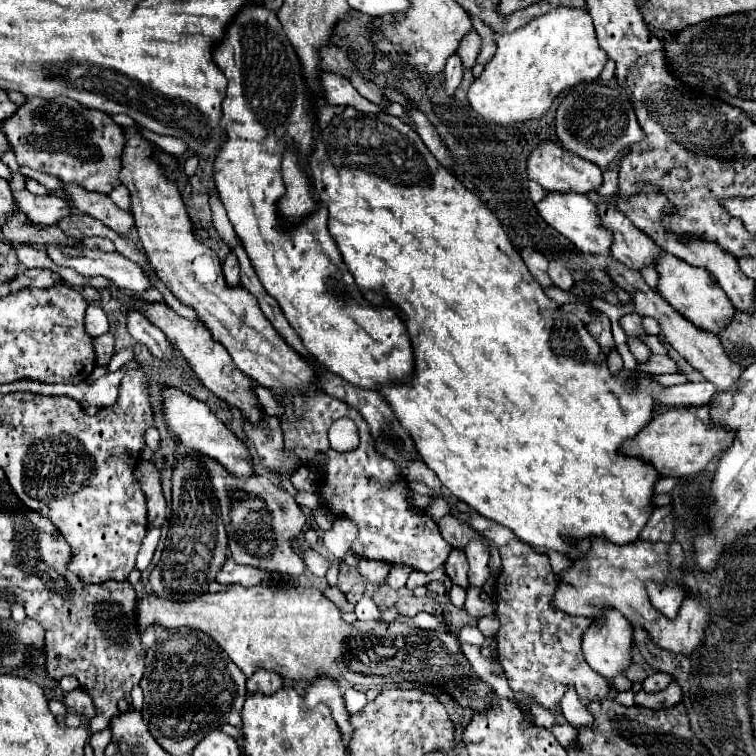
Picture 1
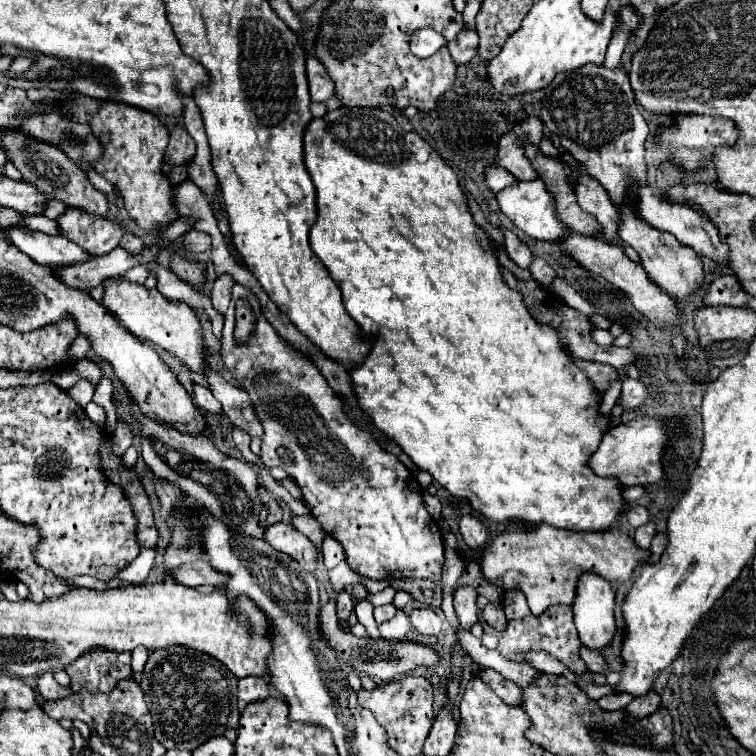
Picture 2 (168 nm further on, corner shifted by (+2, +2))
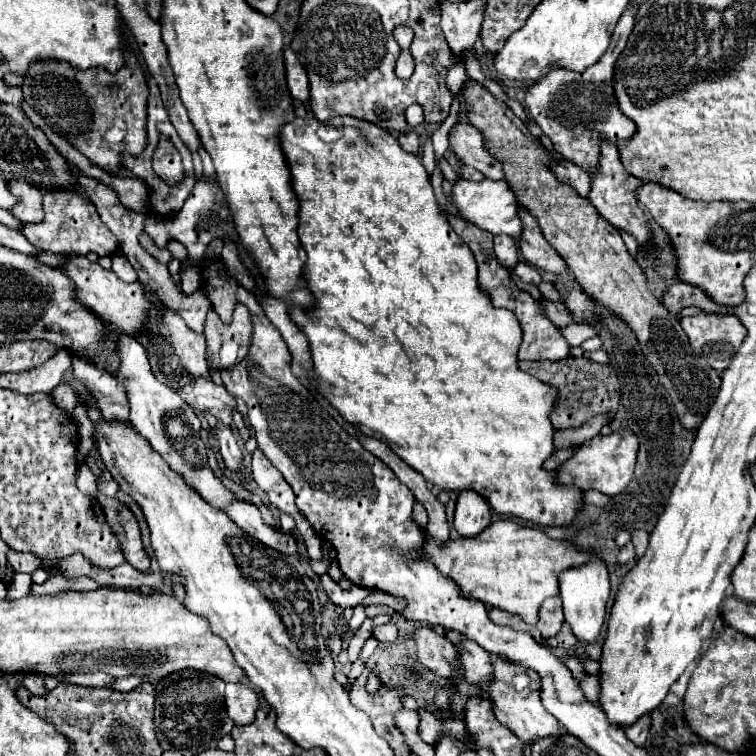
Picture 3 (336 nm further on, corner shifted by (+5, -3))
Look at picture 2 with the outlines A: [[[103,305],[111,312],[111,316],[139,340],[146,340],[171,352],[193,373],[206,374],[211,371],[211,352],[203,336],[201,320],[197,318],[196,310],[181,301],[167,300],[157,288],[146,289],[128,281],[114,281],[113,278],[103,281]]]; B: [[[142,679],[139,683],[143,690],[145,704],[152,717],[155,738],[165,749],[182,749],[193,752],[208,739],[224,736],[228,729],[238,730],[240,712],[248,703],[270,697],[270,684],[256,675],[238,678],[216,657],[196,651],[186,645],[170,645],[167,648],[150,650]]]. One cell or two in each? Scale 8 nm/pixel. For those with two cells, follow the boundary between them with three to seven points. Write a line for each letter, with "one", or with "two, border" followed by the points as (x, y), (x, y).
A: one
B: two, border (239, 678), (236, 696), (237, 706), (240, 710)

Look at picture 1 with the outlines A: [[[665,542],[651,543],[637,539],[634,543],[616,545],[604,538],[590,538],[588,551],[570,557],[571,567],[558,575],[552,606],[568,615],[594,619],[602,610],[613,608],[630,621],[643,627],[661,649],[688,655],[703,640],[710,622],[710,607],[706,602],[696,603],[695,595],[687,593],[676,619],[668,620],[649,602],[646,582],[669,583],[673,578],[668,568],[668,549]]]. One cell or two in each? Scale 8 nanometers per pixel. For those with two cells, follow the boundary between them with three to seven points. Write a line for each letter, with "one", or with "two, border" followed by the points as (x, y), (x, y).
A: one

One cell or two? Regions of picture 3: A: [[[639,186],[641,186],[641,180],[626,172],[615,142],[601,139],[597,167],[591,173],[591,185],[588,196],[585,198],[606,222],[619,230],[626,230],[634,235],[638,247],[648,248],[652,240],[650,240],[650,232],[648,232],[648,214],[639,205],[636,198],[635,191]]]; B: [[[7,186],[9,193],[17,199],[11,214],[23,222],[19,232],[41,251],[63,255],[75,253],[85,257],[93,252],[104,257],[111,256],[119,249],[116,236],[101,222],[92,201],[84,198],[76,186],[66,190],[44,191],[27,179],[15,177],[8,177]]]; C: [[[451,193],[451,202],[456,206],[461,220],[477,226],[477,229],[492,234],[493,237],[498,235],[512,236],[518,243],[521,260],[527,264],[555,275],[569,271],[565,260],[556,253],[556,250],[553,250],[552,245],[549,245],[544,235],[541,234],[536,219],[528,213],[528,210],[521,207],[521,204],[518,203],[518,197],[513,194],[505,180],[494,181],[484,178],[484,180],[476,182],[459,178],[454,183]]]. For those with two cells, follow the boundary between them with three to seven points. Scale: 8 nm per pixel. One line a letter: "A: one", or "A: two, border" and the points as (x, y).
A: one
B: two, border (44, 191), (42, 193), (44, 217), (36, 222), (25, 221), (23, 223)
C: two, border (520, 206), (518, 208), (518, 216), (522, 227), (516, 240)

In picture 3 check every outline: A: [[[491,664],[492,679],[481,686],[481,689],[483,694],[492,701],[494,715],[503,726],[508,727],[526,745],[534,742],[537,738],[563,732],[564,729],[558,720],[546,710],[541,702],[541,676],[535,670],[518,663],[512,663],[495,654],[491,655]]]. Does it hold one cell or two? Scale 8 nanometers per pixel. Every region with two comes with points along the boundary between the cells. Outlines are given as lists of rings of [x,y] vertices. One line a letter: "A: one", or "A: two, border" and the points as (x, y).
A: one

